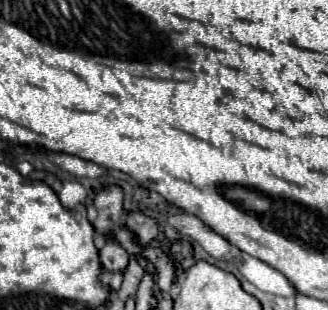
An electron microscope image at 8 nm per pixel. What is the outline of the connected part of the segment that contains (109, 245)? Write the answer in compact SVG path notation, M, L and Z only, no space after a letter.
M108 238L104 242L102 250L100 250L100 260L102 260L104 270L108 270L108 272L126 270L126 266L128 266L128 252L118 242Z

